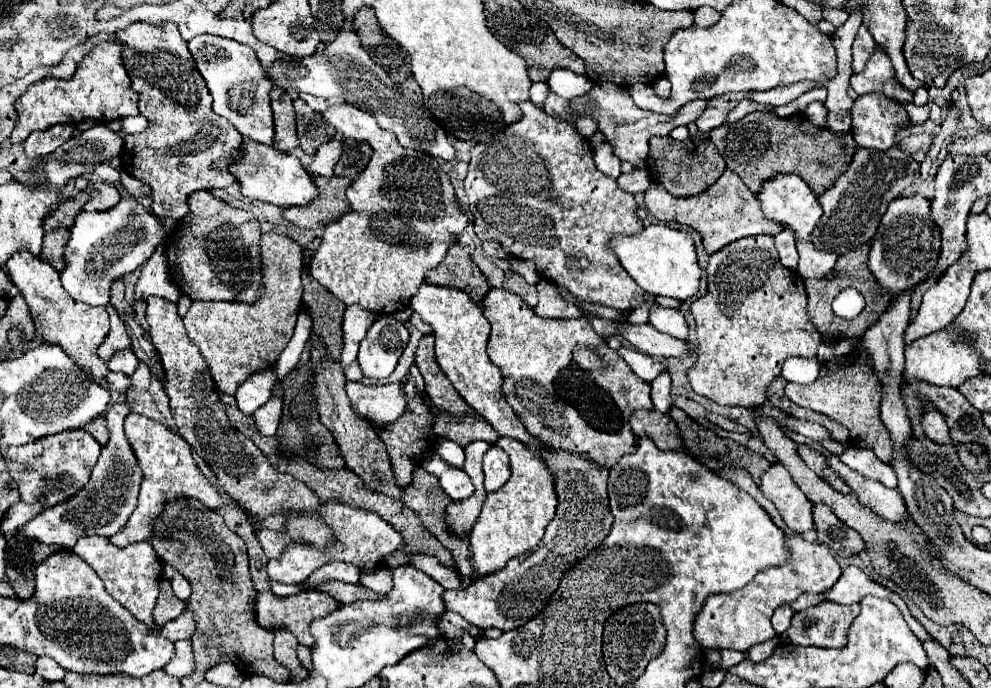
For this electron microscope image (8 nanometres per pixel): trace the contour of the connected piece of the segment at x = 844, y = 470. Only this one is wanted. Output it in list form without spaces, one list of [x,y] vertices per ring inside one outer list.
[[[825,453],[827,463],[841,475],[841,479],[851,487],[851,491],[855,491],[859,495],[859,501],[873,509],[877,515],[885,517],[887,521],[903,521],[907,519],[907,511],[905,511],[905,503],[903,497],[897,489],[889,489],[873,479],[865,479],[863,475],[851,471],[847,465],[843,465],[839,461],[839,457]]]

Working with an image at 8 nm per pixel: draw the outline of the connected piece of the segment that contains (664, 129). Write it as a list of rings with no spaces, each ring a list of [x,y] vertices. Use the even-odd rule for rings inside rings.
[[[595,83],[593,89],[585,97],[579,97],[579,99],[571,101],[571,111],[575,113],[575,117],[587,115],[585,113],[587,103],[593,105],[593,109],[595,109],[593,117],[599,123],[599,131],[615,147],[615,155],[621,161],[631,161],[635,167],[645,167],[645,163],[647,163],[647,143],[653,135],[669,135],[675,127],[693,123],[703,113],[703,109],[707,107],[707,101],[689,101],[689,105],[683,105],[673,115],[645,111],[645,109],[639,109],[633,103],[627,89],[623,89],[619,85],[613,85],[613,83]]]

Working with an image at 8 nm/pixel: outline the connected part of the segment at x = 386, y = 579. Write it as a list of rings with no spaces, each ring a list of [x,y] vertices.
[[[377,567],[373,569],[373,573],[361,573],[359,583],[373,589],[375,593],[389,593],[389,589],[393,587],[393,575],[391,575],[391,569]]]

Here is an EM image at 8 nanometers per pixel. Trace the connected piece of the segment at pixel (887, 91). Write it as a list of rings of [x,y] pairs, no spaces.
[[[875,49],[873,57],[869,59],[867,67],[861,73],[853,73],[851,89],[857,95],[881,91],[883,95],[889,95],[897,101],[913,103],[913,93],[909,93],[907,89],[901,89],[901,85],[897,85],[893,65],[891,65],[889,57],[885,57],[885,53],[881,53],[881,49]]]

